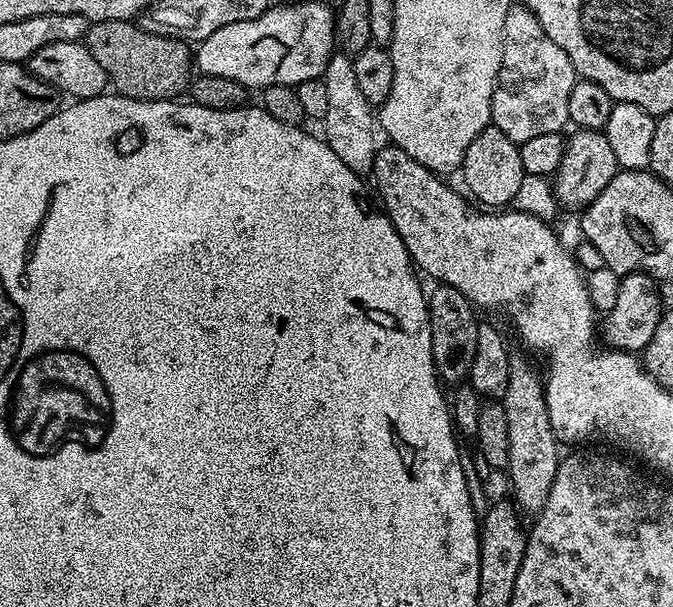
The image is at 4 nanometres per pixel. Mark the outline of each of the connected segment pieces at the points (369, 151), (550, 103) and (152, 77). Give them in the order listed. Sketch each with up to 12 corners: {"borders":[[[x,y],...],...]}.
{"borders":[[[333,53],[321,80],[323,139],[346,166],[371,173],[374,106],[353,59]],[[529,8],[506,14],[492,124],[563,133],[578,77]],[[98,20],[83,44],[119,95],[176,100],[194,79],[185,41]]]}

